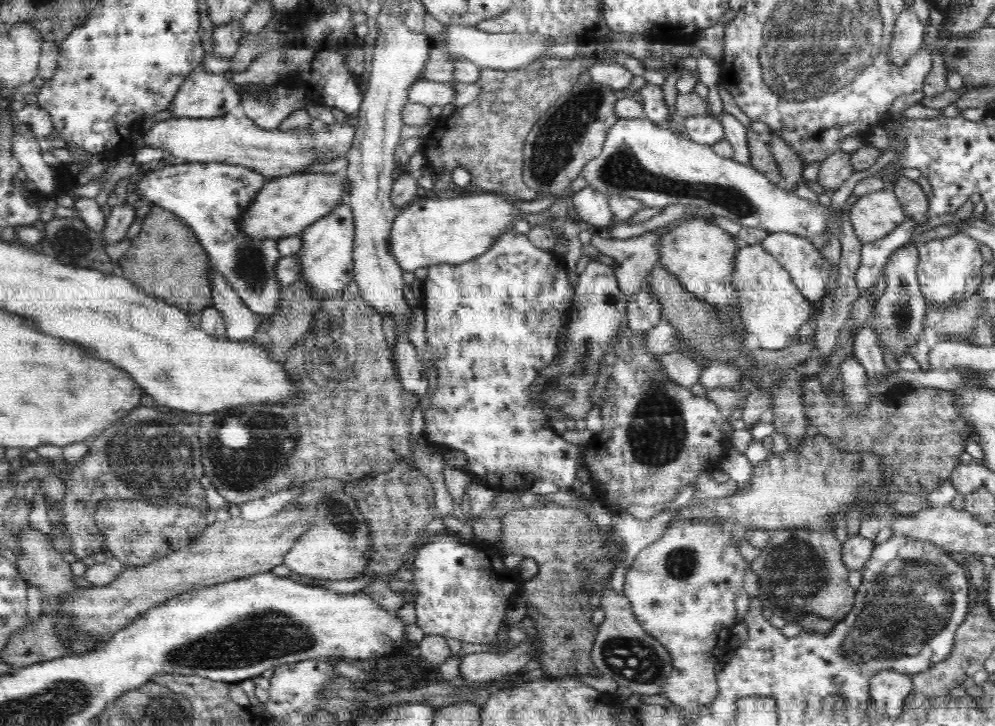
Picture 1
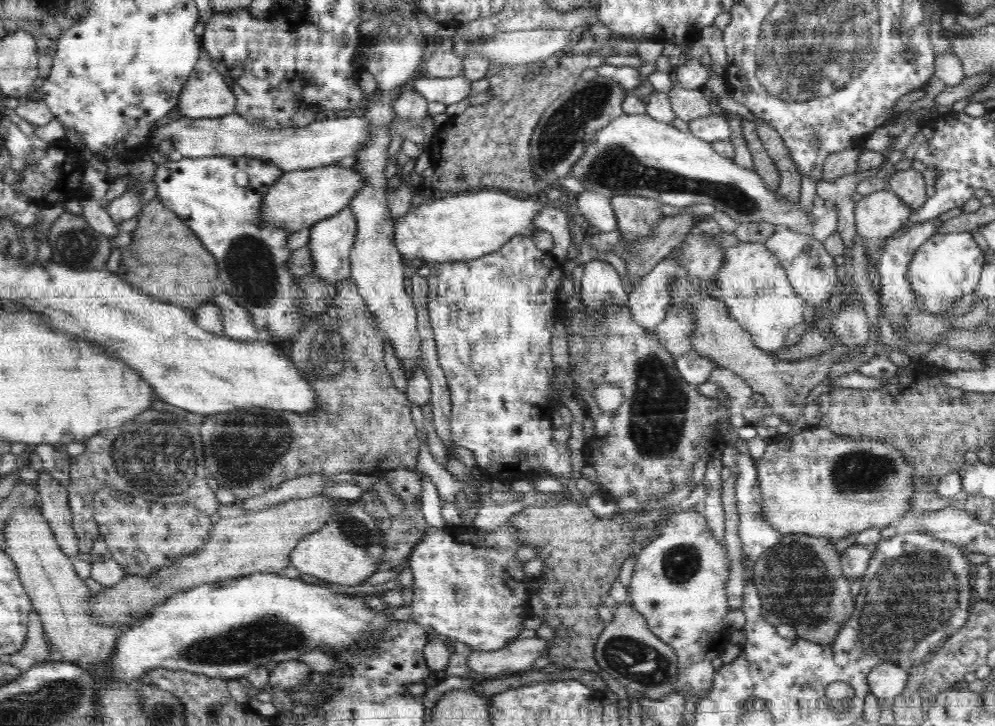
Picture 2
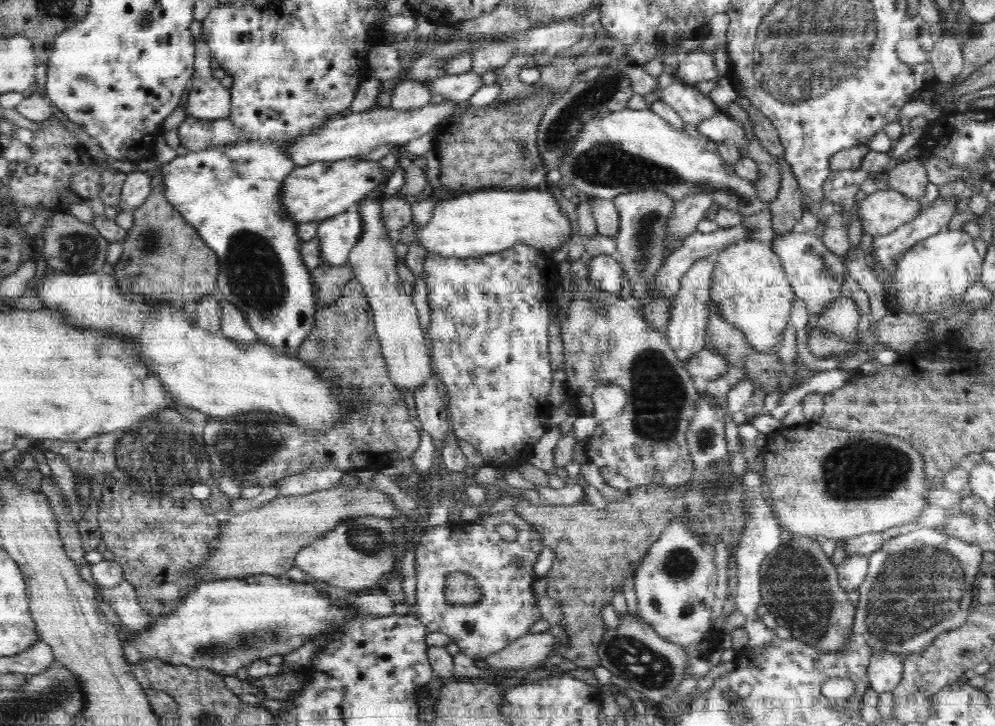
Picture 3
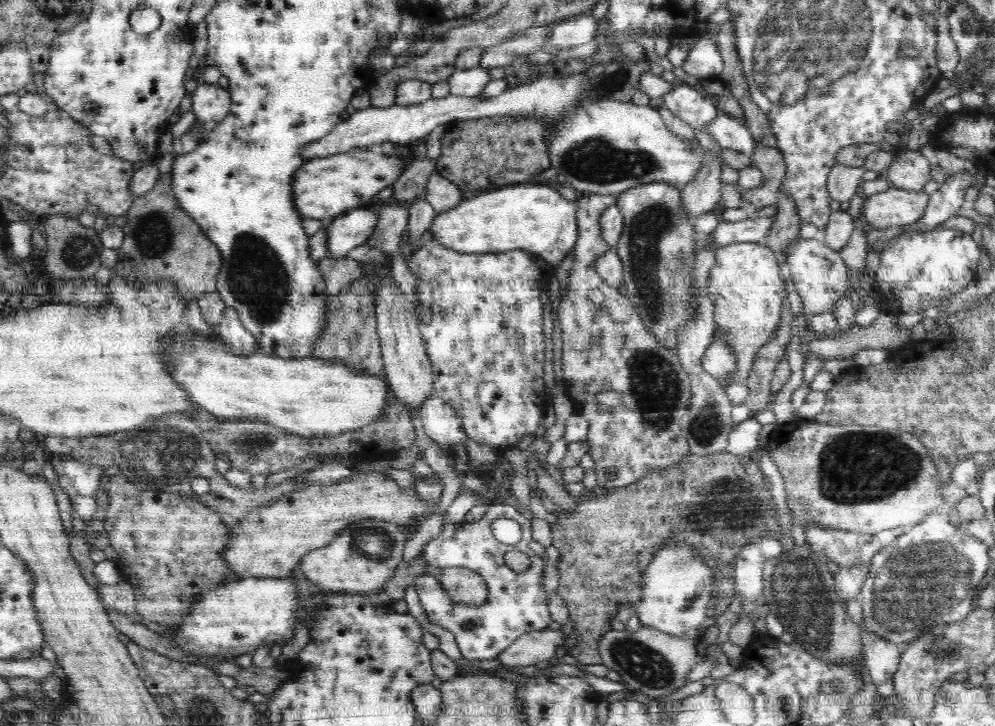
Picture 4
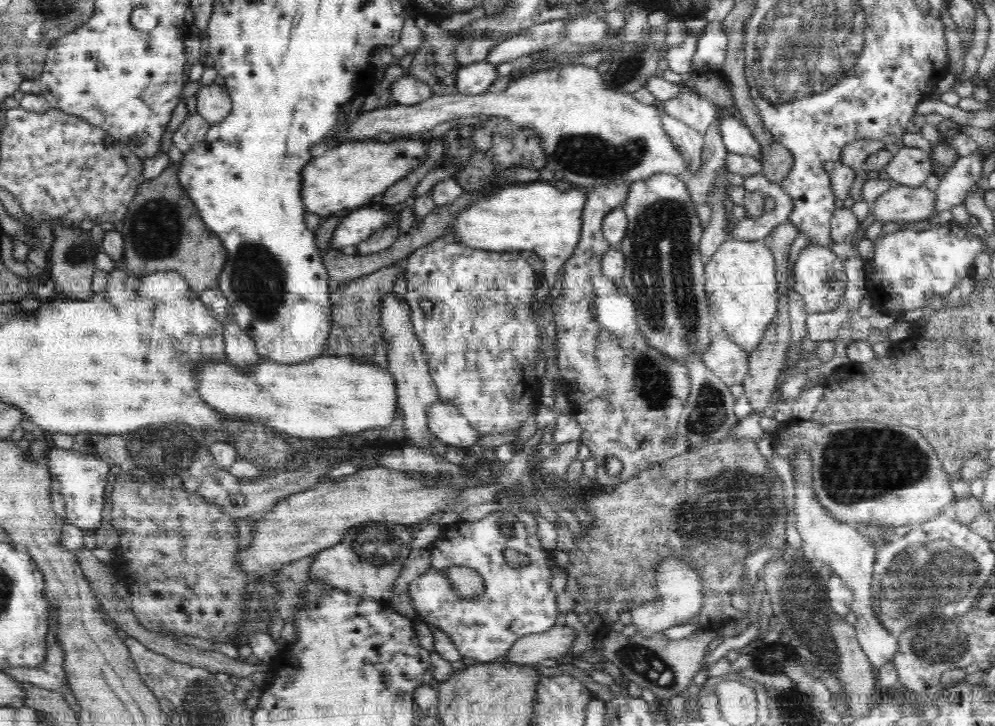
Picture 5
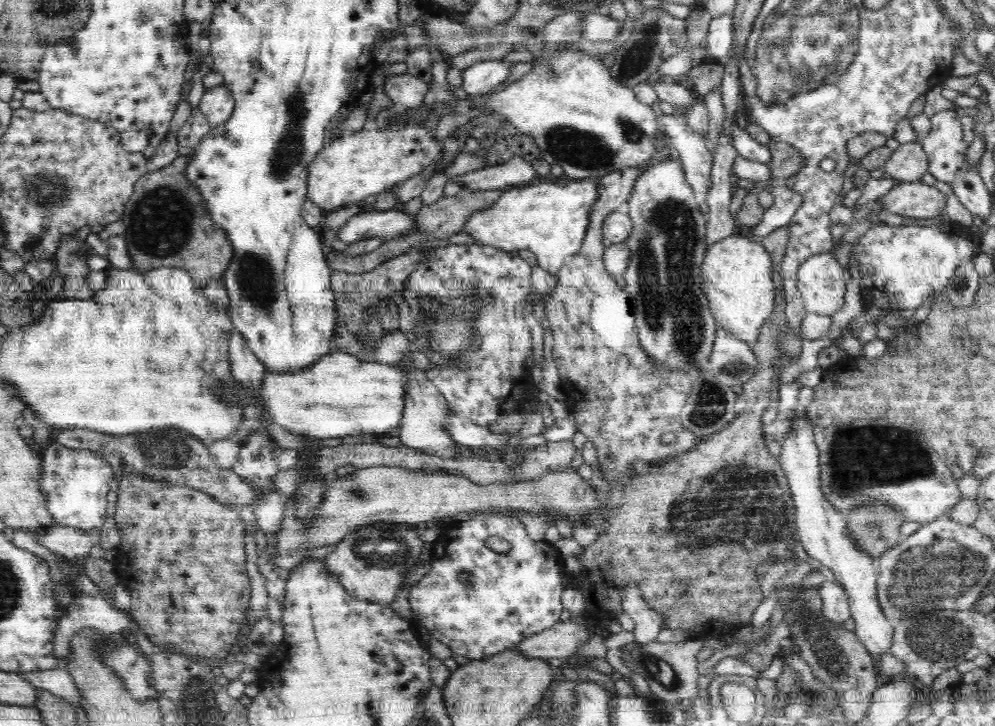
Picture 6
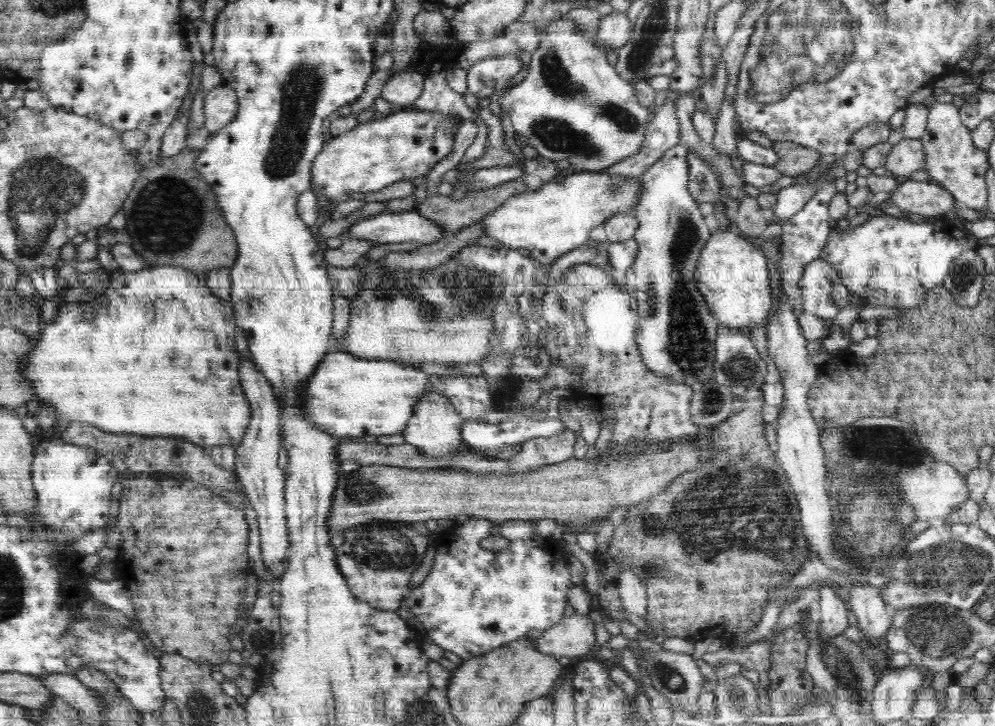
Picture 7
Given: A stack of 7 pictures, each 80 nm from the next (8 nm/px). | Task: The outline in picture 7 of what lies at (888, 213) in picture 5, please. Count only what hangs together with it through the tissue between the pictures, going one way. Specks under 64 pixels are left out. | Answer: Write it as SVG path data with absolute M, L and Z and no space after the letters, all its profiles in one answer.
M909 178L900 181L898 188L890 194L890 200L900 212L923 217L943 216L957 204L954 196L940 184Z

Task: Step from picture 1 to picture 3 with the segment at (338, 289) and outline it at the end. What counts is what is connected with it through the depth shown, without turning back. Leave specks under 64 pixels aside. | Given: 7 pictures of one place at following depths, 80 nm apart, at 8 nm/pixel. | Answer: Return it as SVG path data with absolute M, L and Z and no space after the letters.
M356 205L342 214L321 221L316 238L320 245L321 263L328 266L344 266L348 263L349 252L360 240L364 223Z

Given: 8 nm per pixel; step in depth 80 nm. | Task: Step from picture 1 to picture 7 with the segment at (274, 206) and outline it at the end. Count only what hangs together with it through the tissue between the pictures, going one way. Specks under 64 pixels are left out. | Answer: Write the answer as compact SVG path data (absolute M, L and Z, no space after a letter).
M398 107L389 115L376 115L376 117L370 122L359 123L358 126L354 126L350 132L340 134L336 137L329 137L323 146L322 150L317 154L317 157L314 159L314 163L311 171L311 188L314 193L318 193L320 197L328 197L330 201L334 201L337 204L338 198L343 195L344 200L348 199L351 194L354 193L370 193L377 192L386 186L390 186L395 182L400 181L419 181L423 176L426 176L440 160L446 158L450 151L453 149L454 136L452 133L456 134L462 118L460 117L459 123L454 124L453 117L459 116L459 114L442 114L441 112L430 112L429 110L422 110L416 107Z

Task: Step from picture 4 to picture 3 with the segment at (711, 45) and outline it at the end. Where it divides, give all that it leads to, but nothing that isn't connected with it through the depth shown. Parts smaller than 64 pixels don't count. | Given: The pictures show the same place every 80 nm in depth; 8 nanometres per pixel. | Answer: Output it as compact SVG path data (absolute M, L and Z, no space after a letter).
M701 48L682 56L675 75L677 81L693 86L704 80L714 80L718 77L713 54L704 53Z

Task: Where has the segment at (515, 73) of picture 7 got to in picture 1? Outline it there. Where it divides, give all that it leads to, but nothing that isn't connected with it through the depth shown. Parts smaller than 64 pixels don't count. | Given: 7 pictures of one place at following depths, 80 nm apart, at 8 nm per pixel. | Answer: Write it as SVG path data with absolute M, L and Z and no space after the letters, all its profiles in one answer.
M424 78L416 80L408 89L408 100L412 104L440 106L455 100L454 87L449 82L430 82Z

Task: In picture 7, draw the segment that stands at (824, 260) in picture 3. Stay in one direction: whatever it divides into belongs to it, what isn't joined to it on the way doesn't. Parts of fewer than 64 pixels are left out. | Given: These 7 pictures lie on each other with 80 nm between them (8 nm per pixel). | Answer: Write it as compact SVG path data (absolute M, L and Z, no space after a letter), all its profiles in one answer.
M822 257L809 262L800 277L803 311L830 322L850 302L838 271Z

